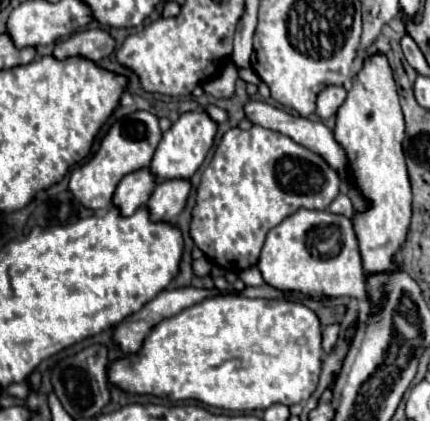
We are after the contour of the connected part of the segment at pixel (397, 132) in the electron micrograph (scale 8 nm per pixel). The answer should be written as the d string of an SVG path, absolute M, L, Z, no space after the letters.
M383 55L369 57L357 71L353 87L347 93L347 101L337 111L333 135L347 155L347 177L353 179L343 181L343 187L357 189L367 201L367 209L355 213L353 217L353 229L359 241L365 277L393 273L399 269L397 259L401 259L411 223L413 193L403 155L403 113L391 67Z

